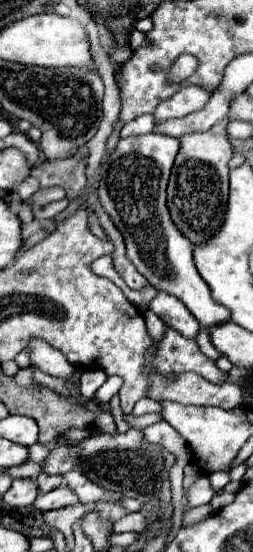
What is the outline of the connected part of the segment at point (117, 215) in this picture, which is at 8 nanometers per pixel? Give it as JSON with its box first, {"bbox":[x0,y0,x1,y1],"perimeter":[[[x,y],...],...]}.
{"bbox":[97,132,231,326],"perimeter":[[[161,132],[121,138],[101,164],[97,196],[125,238],[127,258],[149,284],[177,296],[201,326],[215,326],[231,320],[229,310],[213,302],[209,286],[197,276],[197,268],[193,268],[193,244],[175,228],[167,210],[165,190],[177,148],[179,140]]]}

